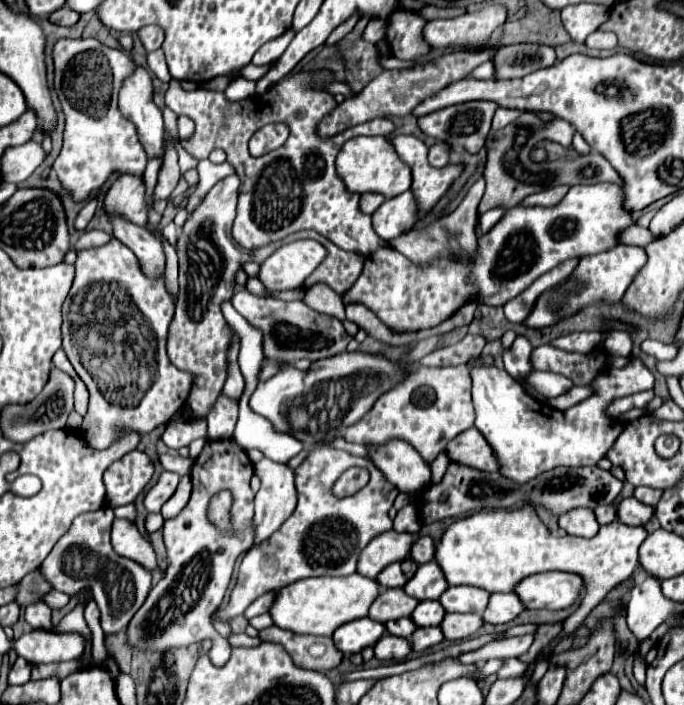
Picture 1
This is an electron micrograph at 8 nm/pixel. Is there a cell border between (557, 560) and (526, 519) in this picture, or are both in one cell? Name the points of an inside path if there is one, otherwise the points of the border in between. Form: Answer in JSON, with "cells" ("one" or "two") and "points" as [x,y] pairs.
{"cells":"one","points":[[551,552],[539,550]]}

